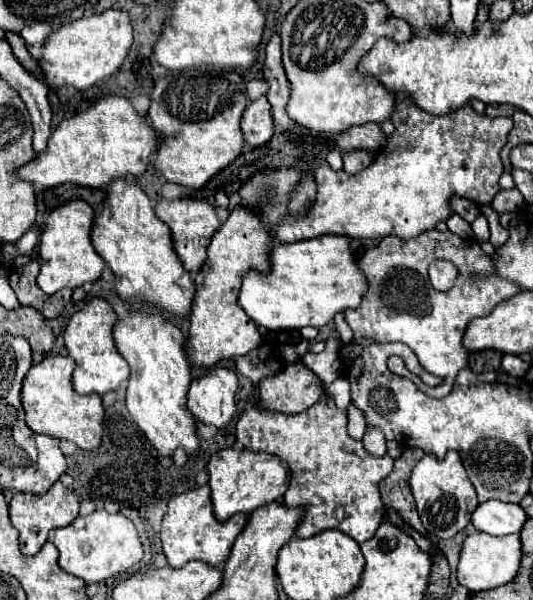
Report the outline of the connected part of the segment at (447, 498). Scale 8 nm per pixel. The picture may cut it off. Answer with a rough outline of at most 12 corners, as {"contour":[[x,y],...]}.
{"contour":[[457,451],[425,455],[409,483],[421,523],[455,537],[479,505]]}

